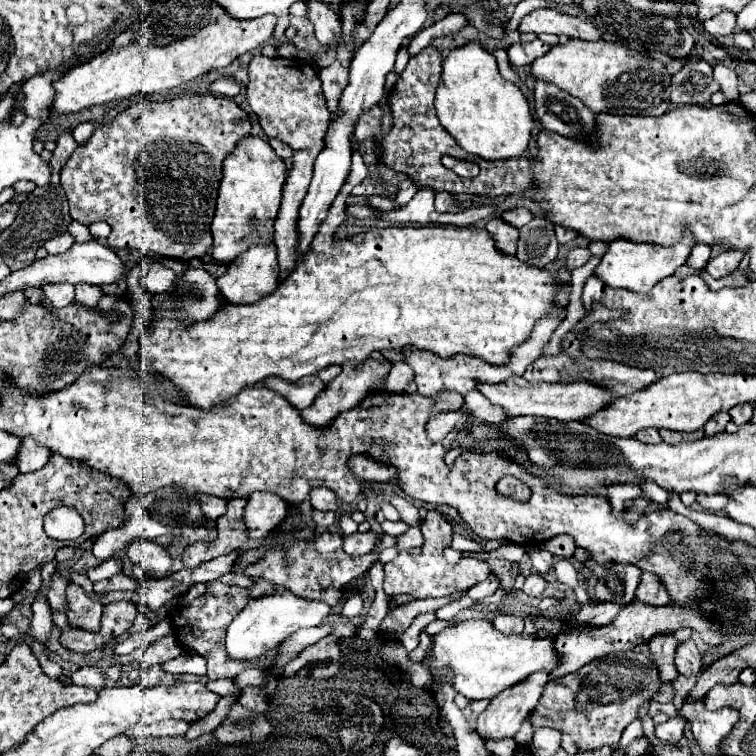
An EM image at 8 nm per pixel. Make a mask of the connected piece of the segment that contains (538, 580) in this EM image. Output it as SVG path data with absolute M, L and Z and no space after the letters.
M531 574L531 576L527 576L527 580L523 584L523 592L527 596L541 596L545 586L547 586L547 580L541 574Z

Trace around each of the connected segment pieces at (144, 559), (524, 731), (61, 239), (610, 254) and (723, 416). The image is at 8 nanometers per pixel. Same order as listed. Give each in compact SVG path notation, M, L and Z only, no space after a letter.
M135 540L127 546L127 556L135 564L143 566L151 578L167 578L169 568L173 566L173 556L165 546L151 540Z
M524 721L519 732L515 735L515 741L519 745L529 745L533 739L533 729L529 722Z
M67 232L67 234L61 234L61 236L51 238L51 240L45 244L45 250L51 252L51 254L65 254L73 244L75 244L75 238Z
M683 236L679 244L673 246L659 246L659 244L649 244L649 242L631 242L627 238L617 238L607 244L607 252L601 258L599 266L593 270L593 276L603 280L611 288L627 288L635 292L649 292L657 282L663 278L671 276L681 264L685 264L691 248L691 236Z
M727 412L715 414L711 420L707 420L707 424L705 424L705 434L707 434L707 436L713 436L713 434L717 434L717 432L723 432L729 420L731 420L731 418L729 418Z

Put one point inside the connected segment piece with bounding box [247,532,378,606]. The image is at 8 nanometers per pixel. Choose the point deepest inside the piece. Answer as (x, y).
(317, 570)

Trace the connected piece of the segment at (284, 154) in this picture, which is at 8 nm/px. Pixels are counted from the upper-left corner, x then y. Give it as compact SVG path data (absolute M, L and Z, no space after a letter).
M269 138L269 144L271 144L271 148L275 150L275 154L277 154L279 158L283 158L283 160L289 160L289 158L293 156L291 148L287 148L287 144L281 142L279 138Z

